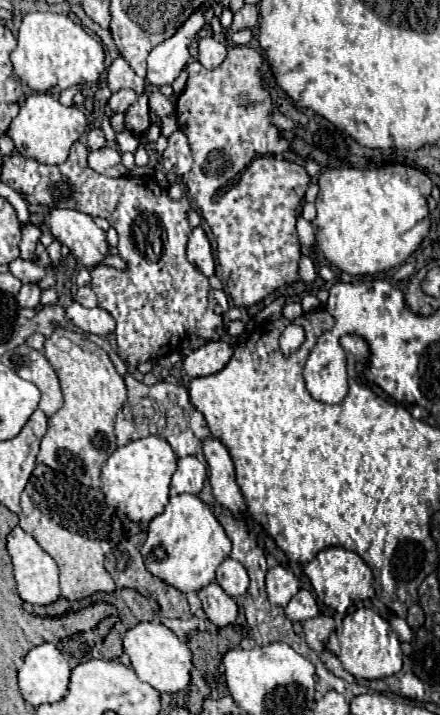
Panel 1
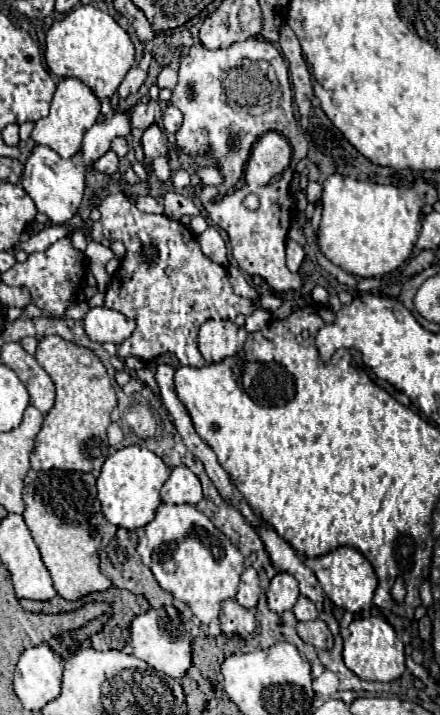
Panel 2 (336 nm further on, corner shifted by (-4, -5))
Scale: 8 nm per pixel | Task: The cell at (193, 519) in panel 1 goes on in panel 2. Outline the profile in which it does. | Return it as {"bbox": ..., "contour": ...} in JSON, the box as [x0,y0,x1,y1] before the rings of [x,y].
{"bbox":[138,504,260,624],"contour":[[[160,504],[156,518],[144,528],[144,536],[138,542],[138,554],[152,570],[158,584],[172,592],[176,600],[182,600],[204,624],[220,614],[220,602],[226,598],[236,596],[236,602],[244,608],[254,608],[258,602],[260,582],[256,570],[244,570],[242,554],[236,546],[232,546],[228,536],[192,504]]]}

